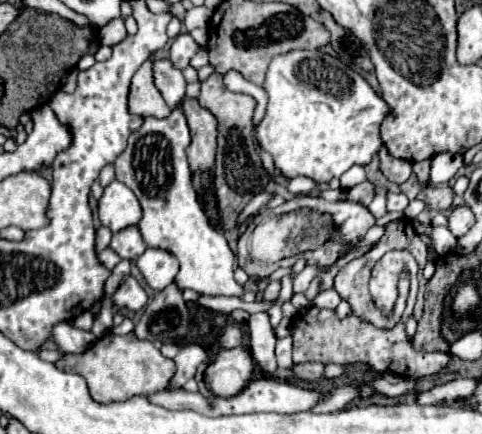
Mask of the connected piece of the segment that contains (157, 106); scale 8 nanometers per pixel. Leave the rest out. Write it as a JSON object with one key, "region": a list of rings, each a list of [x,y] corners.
{"region":[[[148,58],[138,72],[132,78],[132,86],[130,86],[130,98],[128,98],[128,106],[132,114],[138,116],[168,116],[172,110],[170,106],[164,102],[160,90],[154,84],[154,74],[152,74],[152,64],[154,58]]]}

